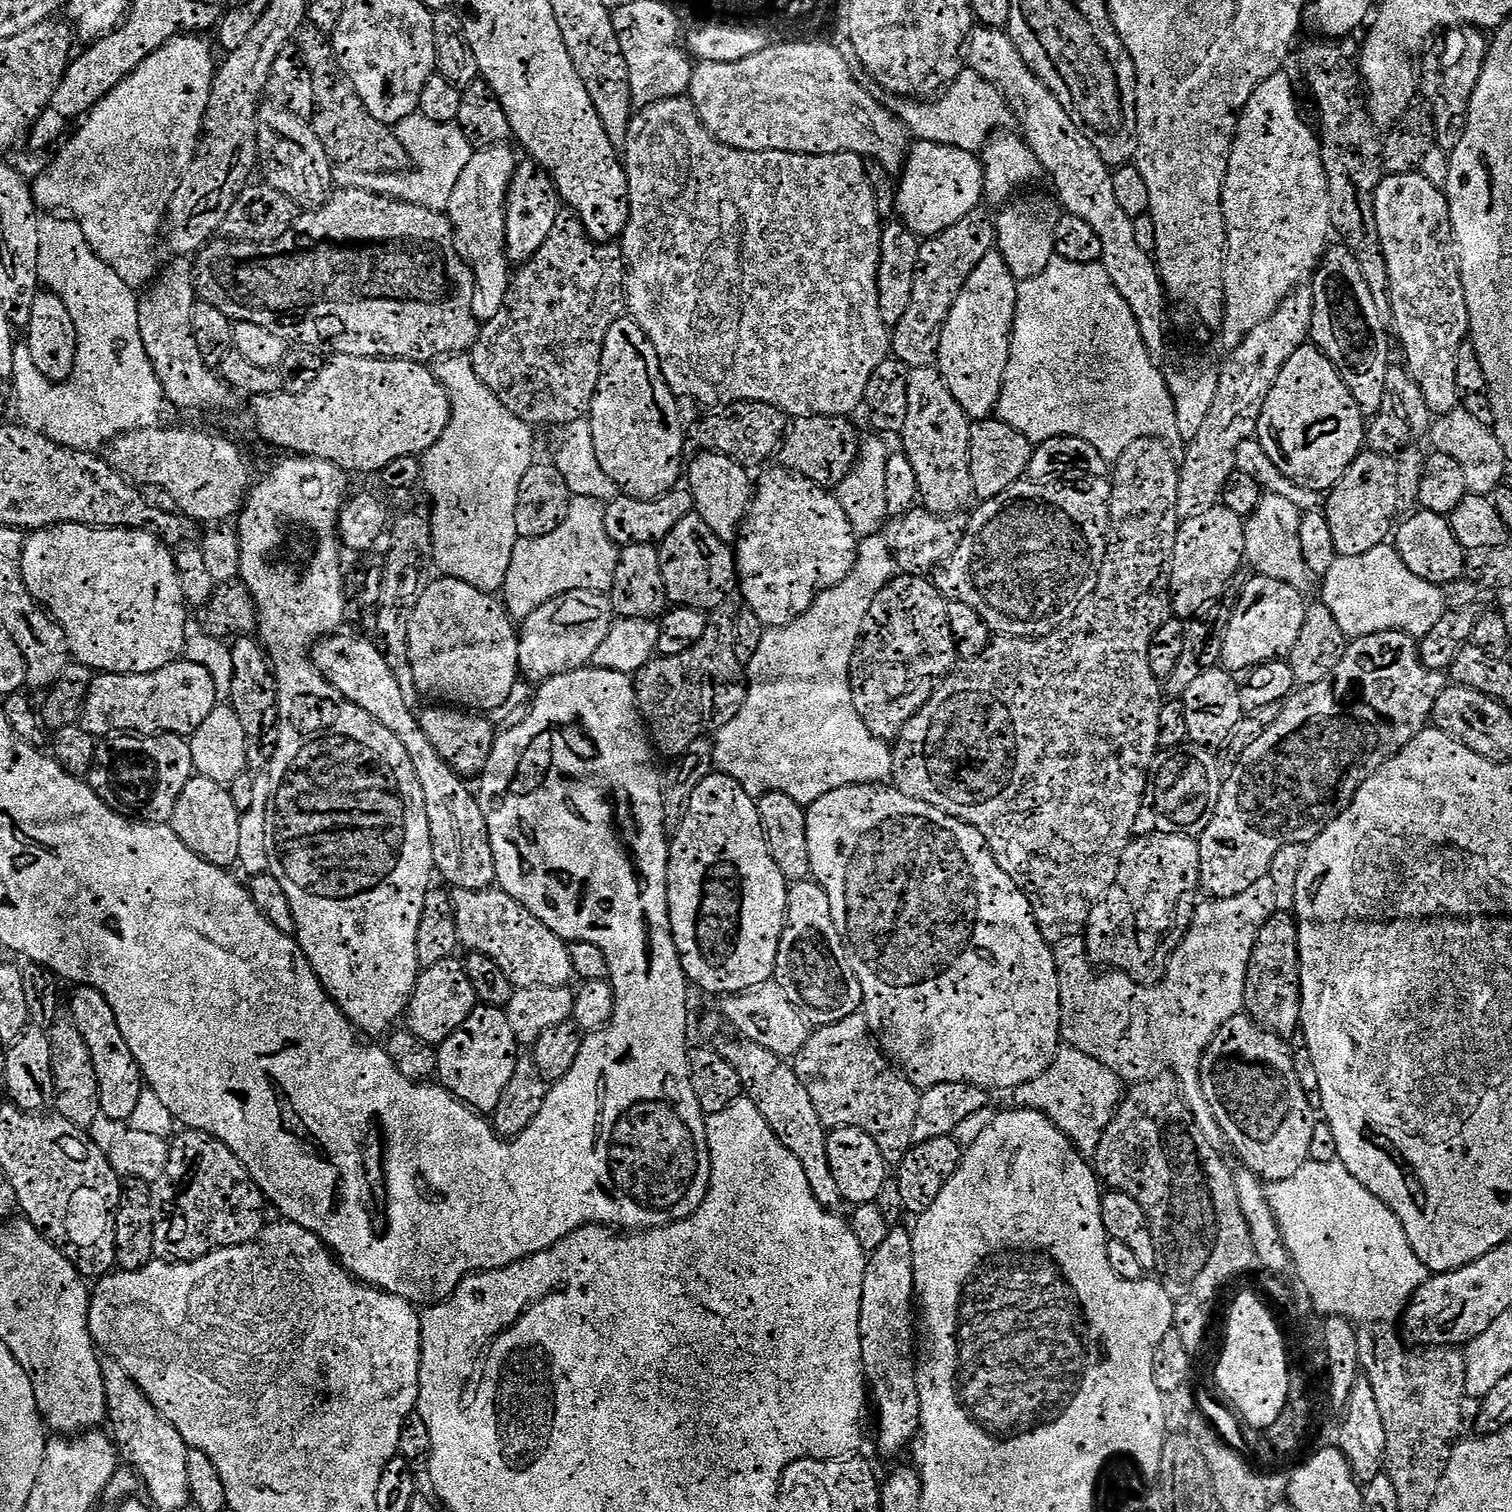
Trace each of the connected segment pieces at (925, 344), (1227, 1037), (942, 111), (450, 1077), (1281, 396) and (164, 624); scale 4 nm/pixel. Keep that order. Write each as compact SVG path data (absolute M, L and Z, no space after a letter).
M978 207L966 214L962 222L954 222L950 230L921 243L913 298L906 315L890 332L891 355L908 365L909 369L930 368L937 363L946 318L950 318L950 310L962 286L966 286L966 278L970 278L970 274L974 274L974 266L978 266L978 262L982 262L982 258L986 258L986 254L996 248L996 222L993 213L987 210L987 207Z
M1241 1014L1220 1027L1200 1060L1203 1093L1206 1102L1210 1102L1210 1110L1214 1110L1223 1139L1236 1147L1247 1171L1256 1173L1265 1182L1290 1178L1290 1174L1298 1174L1301 1166L1308 1163L1310 1140L1318 1121L1317 1109L1314 1104L1312 1109L1308 1101L1308 1092L1300 1081L1300 1072L1288 1044L1285 1037L1264 1028L1251 1016Z
M863 70L857 71L855 78L870 94L870 98L874 98L874 102L878 102L890 114L894 114L894 118L902 121L916 140L938 142L967 152L979 153L992 139L994 133L1003 129L1000 127L1014 116L1013 109L1003 92L971 70L961 71L960 77L948 85L943 95L929 99L927 102L910 96L895 96L893 92L887 92L871 74Z
M477 1006L470 1018L439 1045L435 1075L440 1078L439 1083L463 1104L481 1114L492 1114L514 1075L517 1057L518 1045L514 1030L510 1030L507 1011Z
M1315 346L1300 348L1282 366L1266 402L1262 406L1256 436L1262 450L1270 454L1270 462L1282 470L1291 480L1315 492L1324 494L1335 486L1346 474L1349 466L1356 461L1366 444L1366 419L1359 412L1340 371Z
M54 524L51 528L33 531L25 539L19 565L28 593L36 599L37 604L50 610L52 619L62 626L68 639L68 651L74 657L75 663L85 664L96 674L109 672L110 674L129 676L130 674L157 672L162 670L162 666L173 664L183 657L184 643L190 633L190 626L188 626L190 609L182 594L173 549L151 531L143 528L94 528L90 524Z

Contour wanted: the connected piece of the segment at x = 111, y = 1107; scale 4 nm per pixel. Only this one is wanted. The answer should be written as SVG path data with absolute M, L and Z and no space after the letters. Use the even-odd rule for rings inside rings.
M87 986L77 987L75 991L70 1018L82 1034L98 1074L101 1113L112 1120L128 1120L139 1110L140 1095L146 1092L138 1062L134 1054L130 1054L126 1038L122 1038L122 1030L118 1030L118 1018L114 1018L114 1010L110 1010L110 1002L106 1002L104 995L97 988Z

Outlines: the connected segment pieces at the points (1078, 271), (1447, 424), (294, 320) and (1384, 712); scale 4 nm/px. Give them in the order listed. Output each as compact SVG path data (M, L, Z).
M1054 258L1042 274L1038 274L1032 280L1019 281L1016 290L1016 317L1012 328L1012 341L1010 342L1010 358L1004 375L1004 385L1000 391L1000 401L996 403L995 415L1005 420L1014 430L1018 430L1025 438L1033 442L1058 438L1059 436L1073 436L1090 442L1110 462L1115 462L1120 456L1129 451L1131 444L1144 440L1147 436L1171 436L1177 435L1175 403L1171 398L1165 380L1165 373L1157 361L1152 360L1143 344L1142 334L1139 332L1139 324L1126 299L1115 288L1110 274L1100 262L1083 264L1082 262L1070 262Z
M1463 406L1450 410L1444 416L1436 416L1430 431L1431 438L1431 447L1435 451L1454 458L1454 462L1462 466L1462 474L1466 474L1466 486L1471 495L1491 497L1505 483L1504 471L1510 464L1510 457L1505 454L1502 442L1485 421L1476 418Z
M340 188L333 191L322 207L297 215L292 228L286 230L282 238L268 242L272 245L272 248L268 248L268 256L256 256L256 260L244 260L244 256L248 256L244 248L228 248L231 240L227 238L216 238L205 244L194 260L197 297L205 304L218 306L218 310L222 310L222 314L229 316L232 321L262 326L262 330L278 334L278 338L282 338L289 345L313 350L329 348L329 353L341 356L378 356L393 360L436 362L446 356L467 353L479 337L481 325L474 314L476 275L472 273L471 264L462 255L452 222L444 212L426 210L417 204L396 200L393 196L368 192L365 188Z
M1379 632L1369 636L1355 637L1347 645L1345 654L1338 662L1337 668L1320 682L1314 682L1313 685L1289 696L1283 707L1279 709L1281 712L1277 714L1276 721L1241 754L1236 769L1230 774L1227 773L1224 789L1218 802L1218 810L1214 810L1214 818L1210 822L1210 826L1206 826L1204 833L1198 837L1201 889L1205 893L1208 891L1207 895L1217 900L1234 898L1234 894L1242 894L1242 890L1250 890L1250 886L1254 886L1254 882L1258 882L1258 878L1267 876L1273 871L1272 863L1275 862L1276 855L1283 848L1288 848L1291 844L1300 844L1299 846L1311 844L1314 838L1318 838L1318 834L1322 834L1322 830L1326 830L1337 816L1350 806L1359 787L1375 774L1388 759L1399 754L1417 733L1423 731L1425 725L1429 723L1434 702L1438 698L1438 694L1442 694L1445 686L1445 673L1443 671L1432 672L1420 661L1420 645L1417 637L1409 636L1407 632Z

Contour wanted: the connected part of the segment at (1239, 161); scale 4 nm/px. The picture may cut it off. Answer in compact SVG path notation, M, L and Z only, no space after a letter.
M1282 70L1278 74L1266 78L1266 82L1262 82L1256 87L1254 94L1250 94L1250 102L1246 102L1243 112L1240 113L1240 121L1236 127L1236 137L1232 143L1232 153L1228 159L1228 173L1224 183L1224 225L1228 228L1228 259L1224 273L1224 299L1226 303L1223 331L1243 334L1266 322L1278 310L1280 303L1292 295L1316 272L1325 255L1330 244L1328 235L1331 237L1334 229L1332 226L1332 199L1328 189L1328 175L1320 157L1320 145L1317 133L1313 129L1311 132L1307 122L1300 117L1300 108L1296 105L1296 92L1292 89L1292 80L1287 76L1287 71Z

